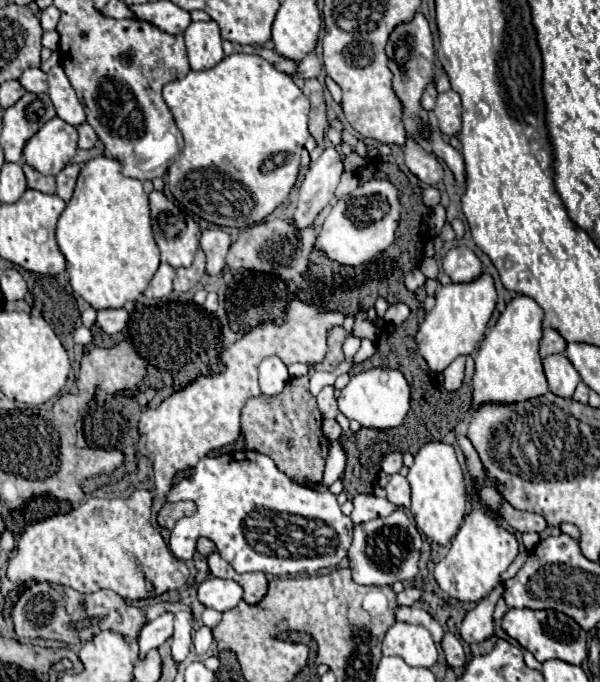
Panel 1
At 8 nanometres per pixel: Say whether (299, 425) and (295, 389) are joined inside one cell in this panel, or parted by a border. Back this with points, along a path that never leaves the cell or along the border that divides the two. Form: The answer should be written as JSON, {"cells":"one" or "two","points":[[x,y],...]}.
{"cells":"one","points":[[301,424]]}

